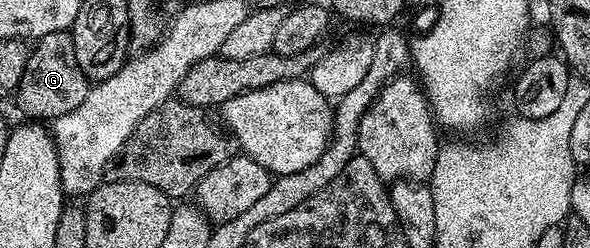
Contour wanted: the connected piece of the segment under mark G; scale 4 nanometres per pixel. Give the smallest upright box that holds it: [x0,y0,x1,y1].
[18,31,91,121]

